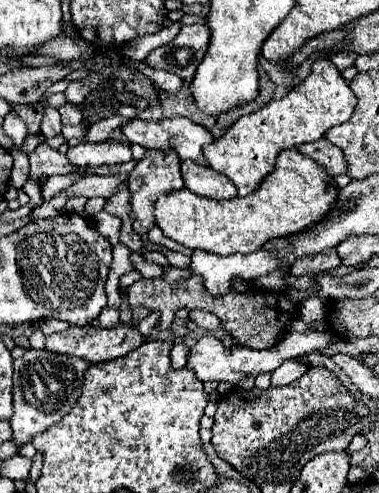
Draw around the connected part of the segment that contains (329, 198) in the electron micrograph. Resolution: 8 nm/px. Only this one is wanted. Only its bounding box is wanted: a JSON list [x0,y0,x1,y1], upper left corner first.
[155,149,339,255]

